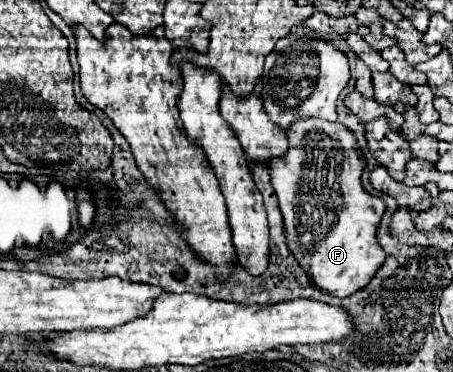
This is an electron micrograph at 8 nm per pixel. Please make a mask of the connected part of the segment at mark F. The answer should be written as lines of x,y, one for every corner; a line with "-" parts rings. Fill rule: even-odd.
321,119
297,121
297,125
289,129
287,139
289,151
285,157
279,157
269,165
271,183
279,197
279,209
283,213
287,247
303,271
311,277
315,287
327,291
333,297
349,297
367,287
385,261
385,253
375,237
379,221
385,213
385,201
369,195
363,189
361,173
365,169
365,159
357,149
355,135
345,125

